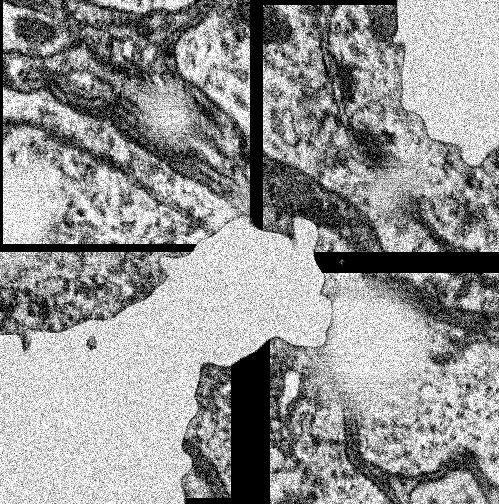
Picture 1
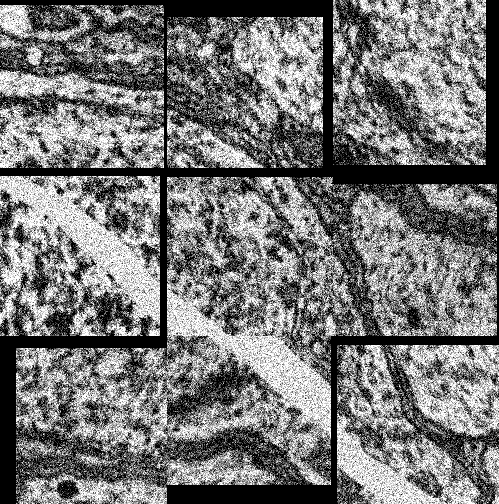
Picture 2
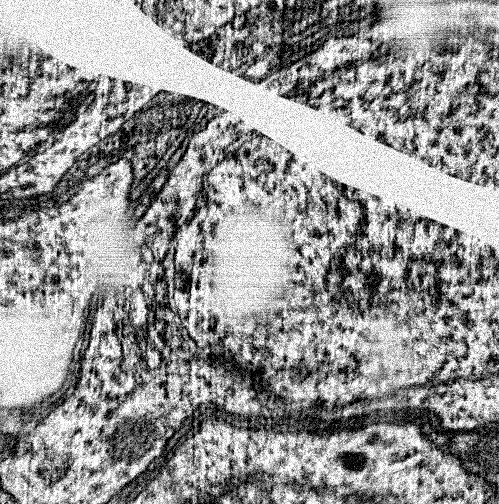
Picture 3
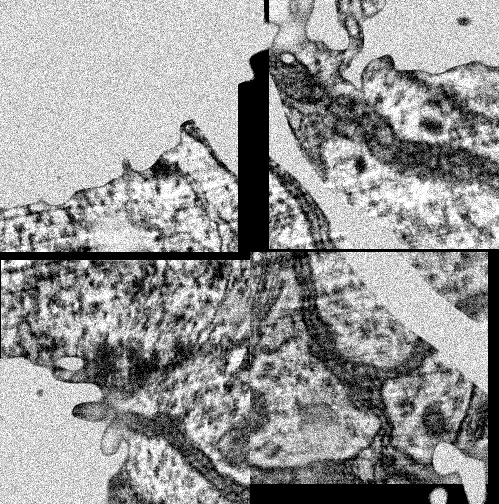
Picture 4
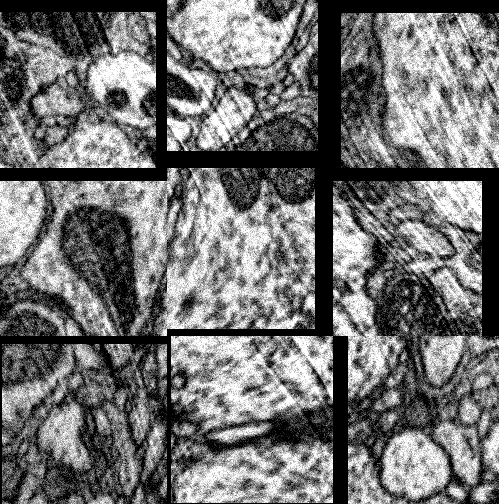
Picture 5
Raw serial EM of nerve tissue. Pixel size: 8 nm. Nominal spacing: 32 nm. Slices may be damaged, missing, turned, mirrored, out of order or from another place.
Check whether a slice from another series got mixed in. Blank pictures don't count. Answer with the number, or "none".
5

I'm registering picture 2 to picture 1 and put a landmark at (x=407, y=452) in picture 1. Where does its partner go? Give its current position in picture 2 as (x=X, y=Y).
(x=466, y=408)

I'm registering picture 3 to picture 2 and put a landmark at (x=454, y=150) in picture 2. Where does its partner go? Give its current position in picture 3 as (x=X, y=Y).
(x=13, y=152)

